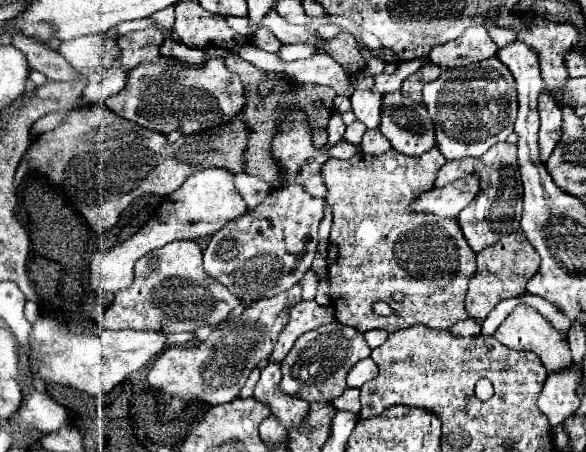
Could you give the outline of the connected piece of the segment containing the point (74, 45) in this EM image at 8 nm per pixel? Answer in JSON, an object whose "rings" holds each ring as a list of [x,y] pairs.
{"rings":[[[80,36],[74,40],[66,40],[60,44],[58,50],[70,64],[74,70],[78,70],[80,74],[84,74],[88,78],[88,86],[84,88],[84,102],[88,104],[104,104],[108,96],[114,96],[118,92],[122,92],[126,88],[126,76],[128,76],[128,68],[122,68],[118,64],[118,44],[114,40],[102,38],[102,36]]]}

